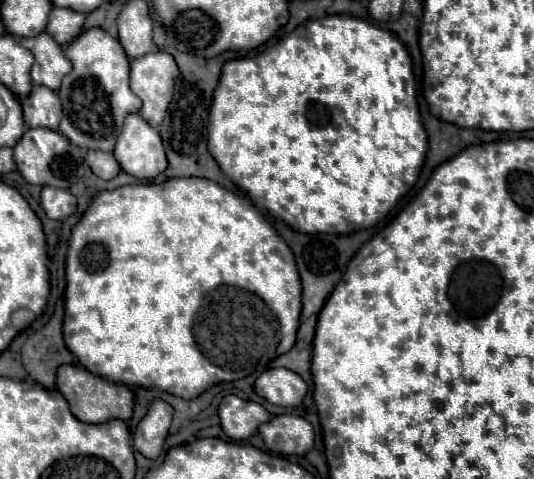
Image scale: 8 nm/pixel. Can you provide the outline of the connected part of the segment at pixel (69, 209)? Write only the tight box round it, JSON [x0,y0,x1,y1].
[41,187,77,219]

